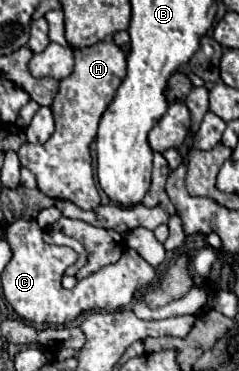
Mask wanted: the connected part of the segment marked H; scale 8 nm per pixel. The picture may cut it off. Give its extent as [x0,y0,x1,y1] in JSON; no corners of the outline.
[17,39,129,209]

